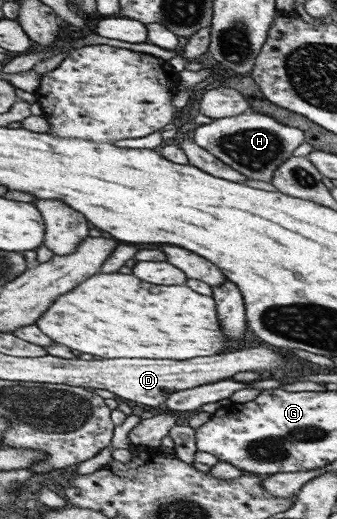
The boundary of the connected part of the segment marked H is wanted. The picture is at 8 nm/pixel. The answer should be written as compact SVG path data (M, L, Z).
M248 111L213 119L208 125L201 125L194 130L193 141L247 179L264 179L266 183L270 183L278 166L292 157L292 151L304 143L304 133L300 129L282 125L280 122L272 116Z

